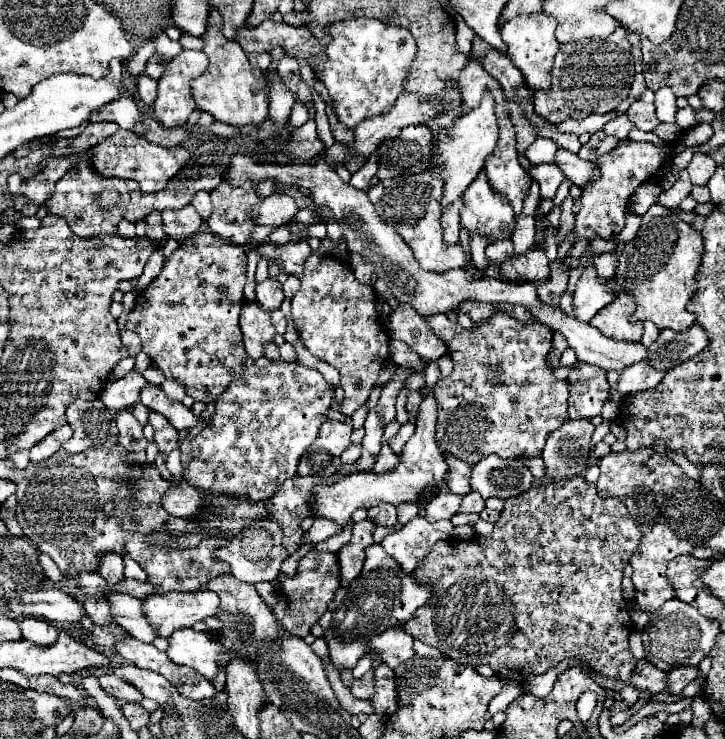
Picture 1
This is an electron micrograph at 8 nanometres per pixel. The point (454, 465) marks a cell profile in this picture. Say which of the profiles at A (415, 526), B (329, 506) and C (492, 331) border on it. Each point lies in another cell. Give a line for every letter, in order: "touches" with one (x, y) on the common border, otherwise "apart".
A: apart
B: touches (446, 470)
C: touches (458, 459)

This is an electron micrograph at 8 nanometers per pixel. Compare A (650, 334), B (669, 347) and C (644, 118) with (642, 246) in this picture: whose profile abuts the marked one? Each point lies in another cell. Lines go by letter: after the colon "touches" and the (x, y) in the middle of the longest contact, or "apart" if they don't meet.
A: touches (653, 324)
B: touches (678, 330)
C: apart

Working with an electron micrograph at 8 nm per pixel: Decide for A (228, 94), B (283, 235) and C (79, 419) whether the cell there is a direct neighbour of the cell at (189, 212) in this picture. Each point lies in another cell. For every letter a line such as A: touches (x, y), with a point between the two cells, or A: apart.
A: apart
B: apart
C: apart

